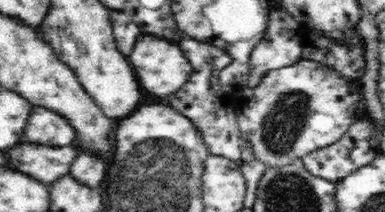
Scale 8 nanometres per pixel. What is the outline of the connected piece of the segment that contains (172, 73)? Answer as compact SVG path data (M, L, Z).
M140 34L133 44L132 52L127 56L130 64L136 70L138 80L141 86L146 86L150 92L154 94L173 93L176 88L180 88L186 83L188 72L190 72L190 64L184 58L182 49L169 41L164 40L162 36L152 36L152 34Z

